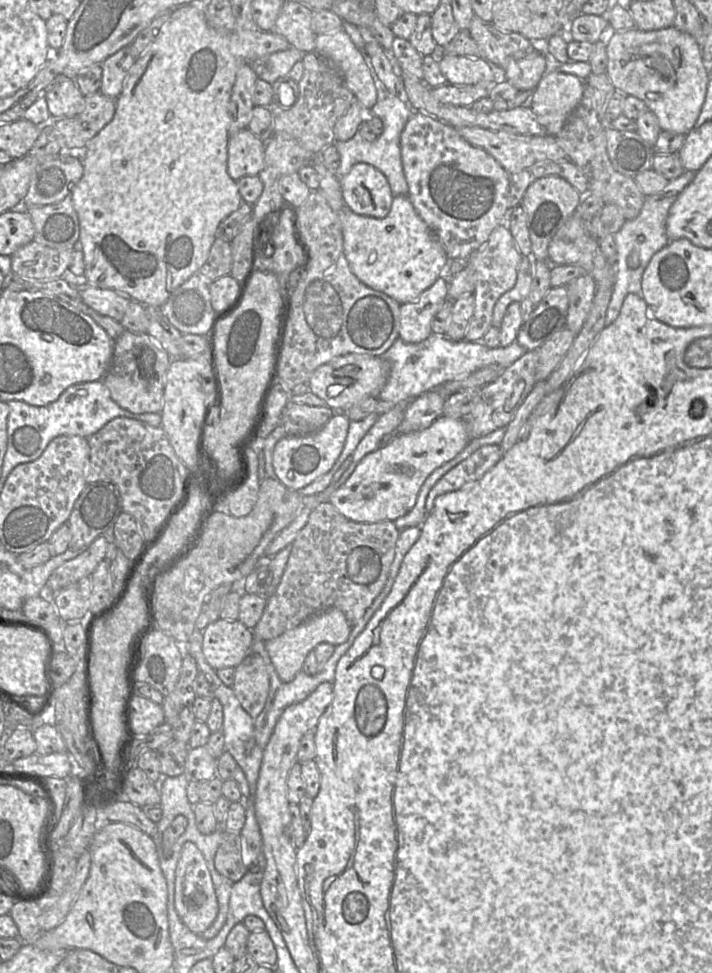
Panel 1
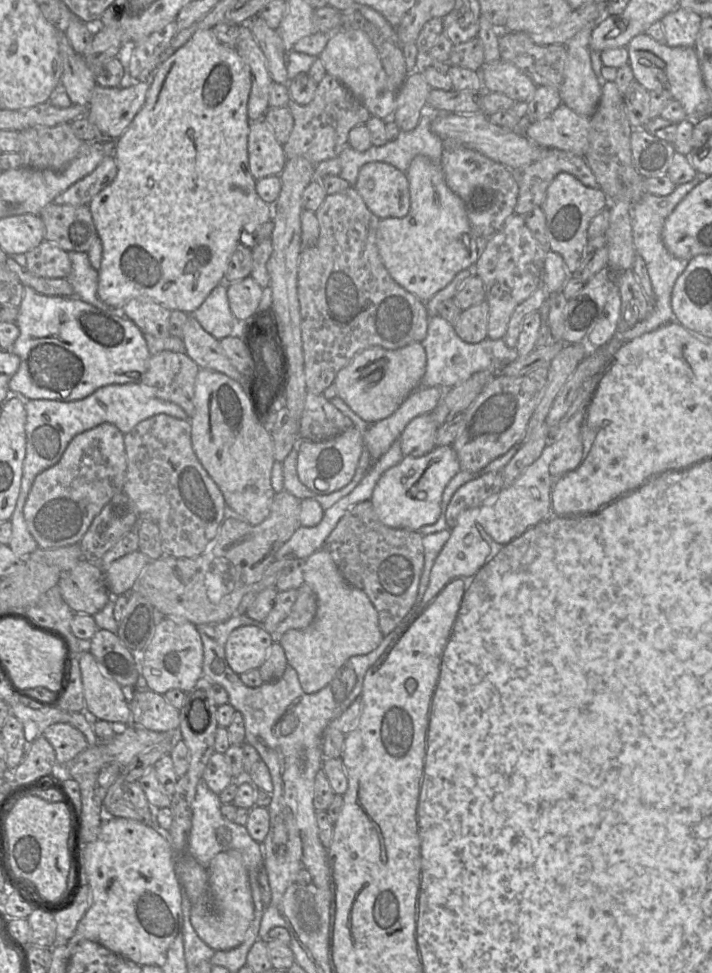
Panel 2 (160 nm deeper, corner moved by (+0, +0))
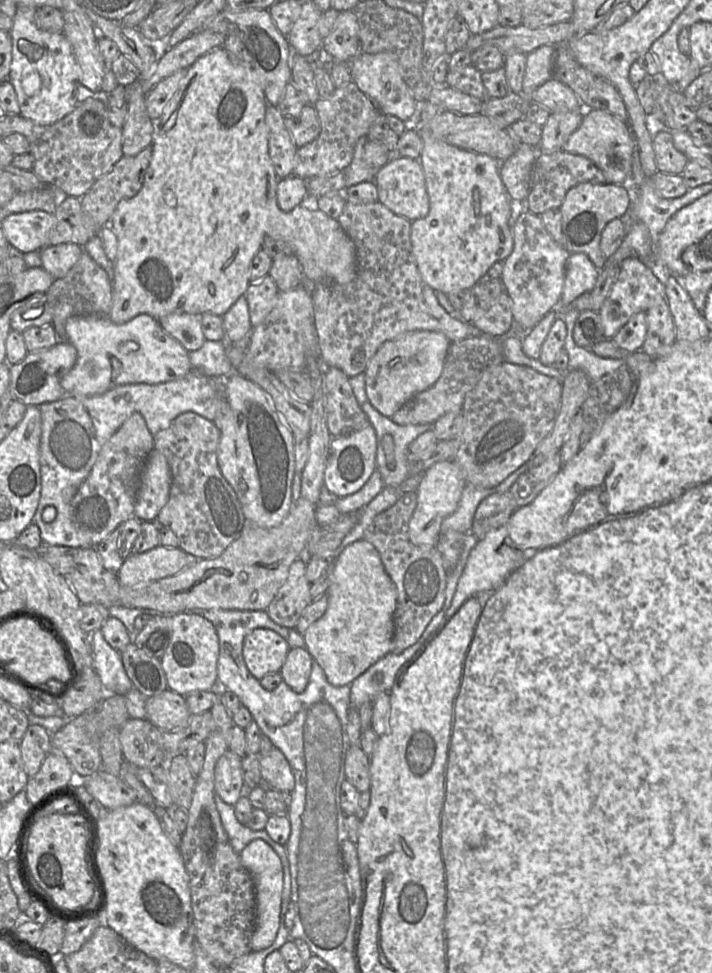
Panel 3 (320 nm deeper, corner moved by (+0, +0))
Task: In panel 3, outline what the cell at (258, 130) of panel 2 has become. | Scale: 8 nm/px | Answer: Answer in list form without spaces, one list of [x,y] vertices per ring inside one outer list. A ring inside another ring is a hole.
[[[268,105],[265,123],[269,131],[269,156],[280,179],[294,175],[294,159],[298,149],[284,125],[284,117],[277,106]]]

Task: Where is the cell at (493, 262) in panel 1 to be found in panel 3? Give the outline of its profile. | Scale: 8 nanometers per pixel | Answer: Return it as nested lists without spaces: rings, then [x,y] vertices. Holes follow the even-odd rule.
[[[527,210],[516,219],[512,233],[513,251],[502,261],[500,279],[512,299],[515,328],[533,328],[550,310],[561,305],[566,262],[571,252],[551,237],[540,215]]]

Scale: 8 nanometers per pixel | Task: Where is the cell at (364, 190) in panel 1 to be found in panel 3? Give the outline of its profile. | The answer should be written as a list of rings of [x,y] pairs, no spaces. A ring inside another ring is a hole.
[[[395,156],[377,172],[373,181],[377,187],[378,202],[396,215],[414,221],[426,217],[429,213],[429,196],[419,160]]]

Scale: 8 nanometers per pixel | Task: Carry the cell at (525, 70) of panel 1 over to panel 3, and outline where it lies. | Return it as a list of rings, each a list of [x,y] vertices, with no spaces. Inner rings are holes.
[[[551,112],[542,126],[540,151],[555,152],[561,150],[568,137],[581,123],[583,112]]]

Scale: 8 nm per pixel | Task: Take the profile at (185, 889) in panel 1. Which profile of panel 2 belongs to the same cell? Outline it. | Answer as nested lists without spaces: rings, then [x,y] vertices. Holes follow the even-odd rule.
[[[235,850],[221,852],[207,864],[211,909],[204,906],[192,906],[191,924],[199,936],[215,951],[227,951],[239,946],[254,919],[255,906],[249,884],[248,868],[242,854]]]

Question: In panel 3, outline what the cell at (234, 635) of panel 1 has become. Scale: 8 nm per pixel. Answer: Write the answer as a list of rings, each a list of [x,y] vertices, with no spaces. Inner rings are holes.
[[[267,628],[251,631],[243,642],[243,658],[248,670],[258,680],[270,673],[279,673],[285,662],[290,646],[278,633]]]

